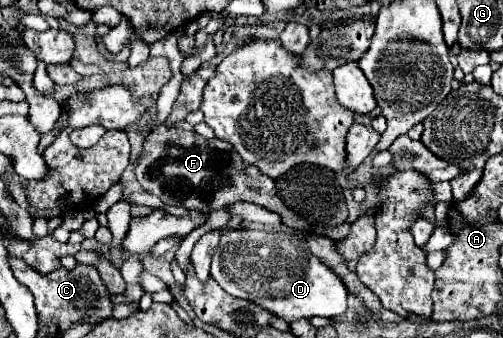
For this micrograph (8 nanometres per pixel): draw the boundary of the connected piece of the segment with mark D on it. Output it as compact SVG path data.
M224 230L220 238L220 246L216 248L212 256L212 268L210 274L216 278L216 282L232 296L246 298L262 306L264 310L274 312L286 322L298 320L298 318L312 318L312 316L324 316L324 318L336 318L342 316L348 308L348 288L342 282L342 278L332 272L332 268L316 258L304 240L292 242L292 232L274 232L274 230Z

